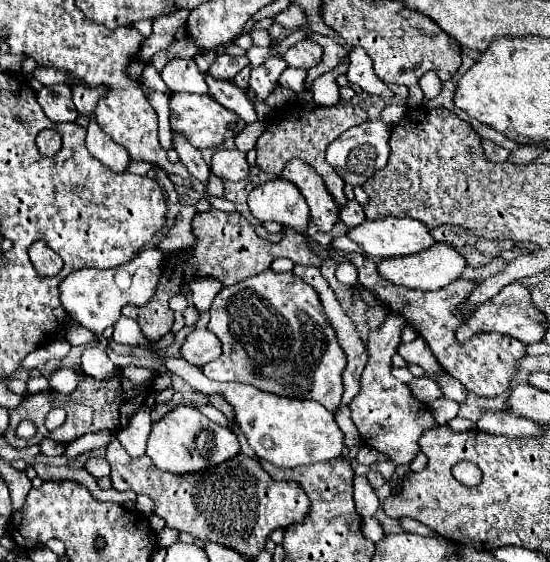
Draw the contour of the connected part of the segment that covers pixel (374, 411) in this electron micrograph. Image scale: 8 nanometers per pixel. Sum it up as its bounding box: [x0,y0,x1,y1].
[351,314,435,464]

